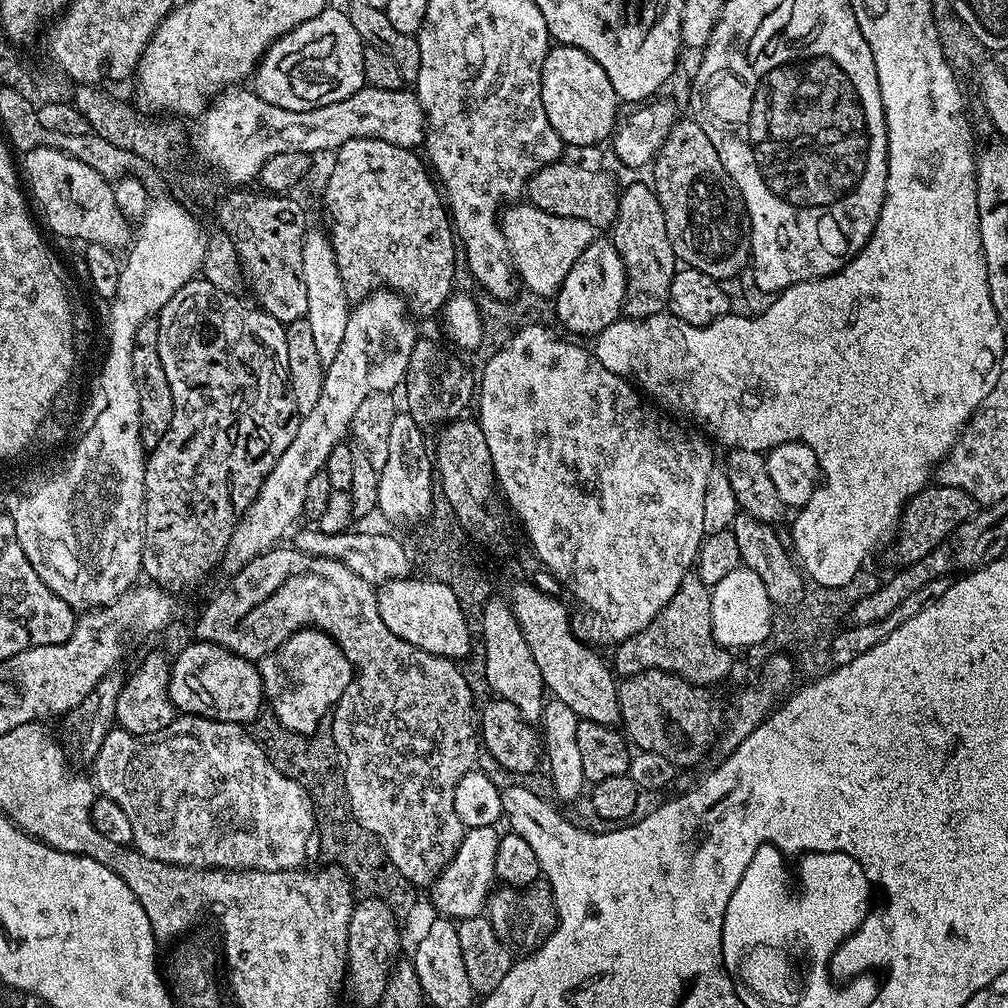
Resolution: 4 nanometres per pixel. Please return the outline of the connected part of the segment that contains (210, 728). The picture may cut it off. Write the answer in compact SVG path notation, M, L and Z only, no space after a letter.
M180 714L170 722L164 729L146 736L135 736L124 728L113 727L106 734L102 746L98 750L94 761L96 776L94 784L101 797L115 800L125 814L132 827L130 833L131 843L146 858L166 862L167 864L180 864L184 868L226 868L229 870L243 870L253 868L254 870L266 870L267 872L281 872L291 868L299 868L308 856L308 843L314 840L316 831L314 810L308 793L302 790L298 782L294 782L279 767L272 765L268 752L248 733L249 729L242 724L231 724L214 720L211 716L194 716L191 714Z

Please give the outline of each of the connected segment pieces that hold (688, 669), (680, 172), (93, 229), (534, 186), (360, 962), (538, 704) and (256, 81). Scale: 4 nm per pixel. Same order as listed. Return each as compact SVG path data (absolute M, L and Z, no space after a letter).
M695 574L682 578L682 586L678 586L674 598L666 602L654 622L615 645L615 675L627 678L656 668L660 672L672 672L697 686L722 683L732 672L733 653L712 636L711 605L709 585L704 584Z
M695 118L677 119L669 136L656 153L651 165L651 187L656 189L656 197L662 206L662 214L666 218L666 234L670 234L670 246L674 250L677 261L681 265L698 270L702 274L710 274L710 278L728 282L731 276L747 269L752 255L752 229L748 227L748 211L744 208L744 199L730 178L726 166L722 166L722 158L718 158L718 150L714 150L714 142L706 138L706 130Z
M49 148L23 153L22 160L22 176L27 191L33 201L36 199L40 203L49 233L57 232L68 240L101 244L113 250L120 250L120 247L123 249L133 239L133 229L132 232L128 229L130 220L116 207L113 185L102 178L98 170L90 170L86 162L78 162Z
M557 162L547 164L526 182L526 200L533 208L541 208L546 214L578 218L594 230L611 229L616 221L620 192L616 184L604 172L591 172L580 164Z
M364 898L352 910L348 927L348 970L346 984L352 992L368 1006L376 1005L388 985L400 952L401 925L391 912L391 906L385 899Z
M490 598L480 613L484 638L484 674L497 697L518 706L529 723L537 723L546 703L544 679L534 656L522 637L521 627L513 616L511 607L503 600Z
M329 6L267 48L250 77L251 91L262 98L262 102L270 102L270 106L282 106L282 110L295 112L342 102L342 98L350 98L350 94L365 87L365 47L347 11Z

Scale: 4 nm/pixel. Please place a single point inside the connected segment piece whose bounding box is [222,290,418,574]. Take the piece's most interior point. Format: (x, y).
(374, 357)

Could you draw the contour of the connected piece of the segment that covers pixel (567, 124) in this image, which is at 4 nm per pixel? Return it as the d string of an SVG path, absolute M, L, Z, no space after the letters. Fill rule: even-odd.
M569 44L549 47L542 66L542 106L546 106L546 118L565 145L588 148L607 141L617 130L616 107L621 104L606 70L590 54Z

